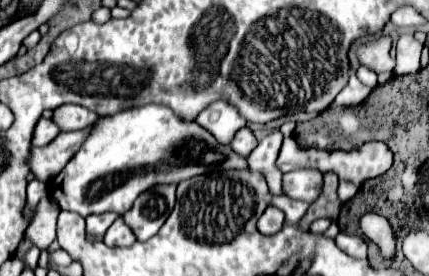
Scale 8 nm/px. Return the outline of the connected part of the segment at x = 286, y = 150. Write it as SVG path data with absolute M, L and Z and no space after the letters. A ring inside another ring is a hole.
M285 138L283 140L283 146L281 146L281 154L277 158L277 166L281 166L279 162L289 162L289 166L285 168L279 168L281 172L289 172L292 170L299 170L299 168L311 168L311 170L321 170L321 174L327 174L327 172L335 172L339 176L339 180L349 180L357 186L361 186L363 182L371 180L371 178L377 178L381 174L385 174L391 164L393 164L393 152L389 150L389 146L385 142L367 142L363 144L361 148L357 150L351 150L351 152L341 152L341 150L315 150L315 148L299 148L295 139Z

